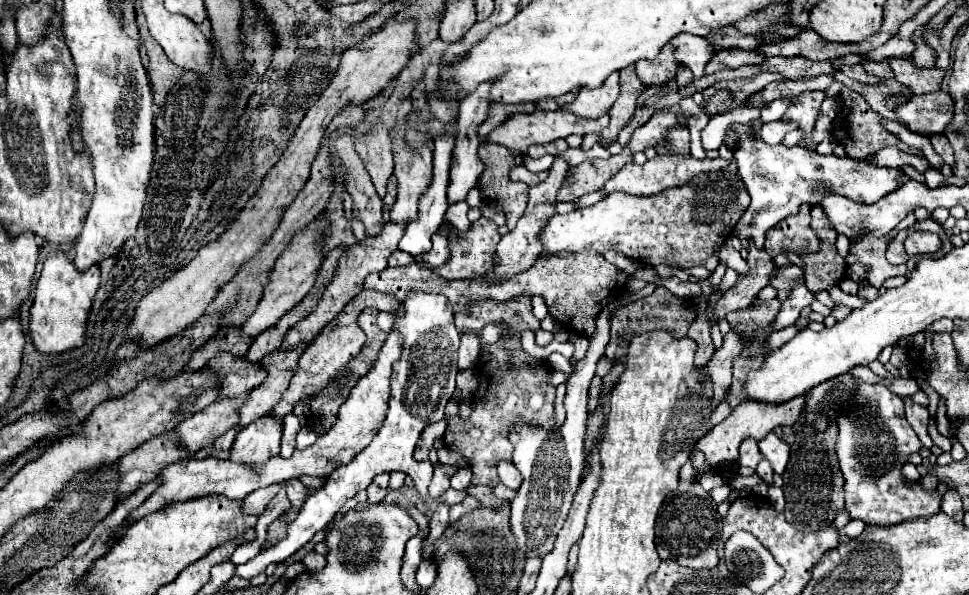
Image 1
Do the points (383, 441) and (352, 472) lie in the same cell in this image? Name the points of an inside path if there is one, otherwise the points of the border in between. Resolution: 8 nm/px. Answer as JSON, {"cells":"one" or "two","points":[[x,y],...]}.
{"cells":"one","points":[[365,457]]}

